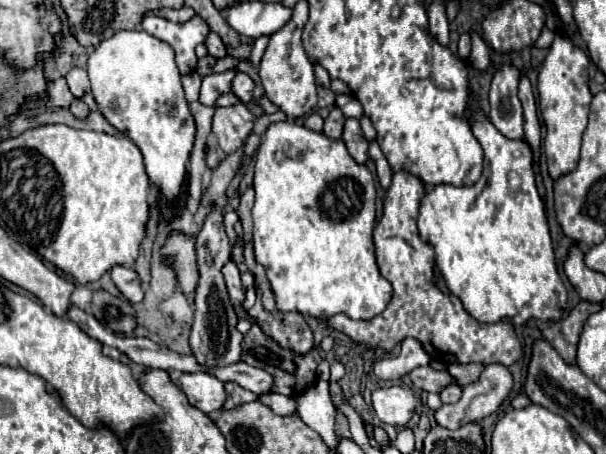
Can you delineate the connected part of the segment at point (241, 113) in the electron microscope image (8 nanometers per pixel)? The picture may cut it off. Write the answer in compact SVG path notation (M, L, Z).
M239 102L229 108L215 108L213 116L213 136L217 146L225 154L233 154L245 144L245 138L253 130L253 114L247 104Z

